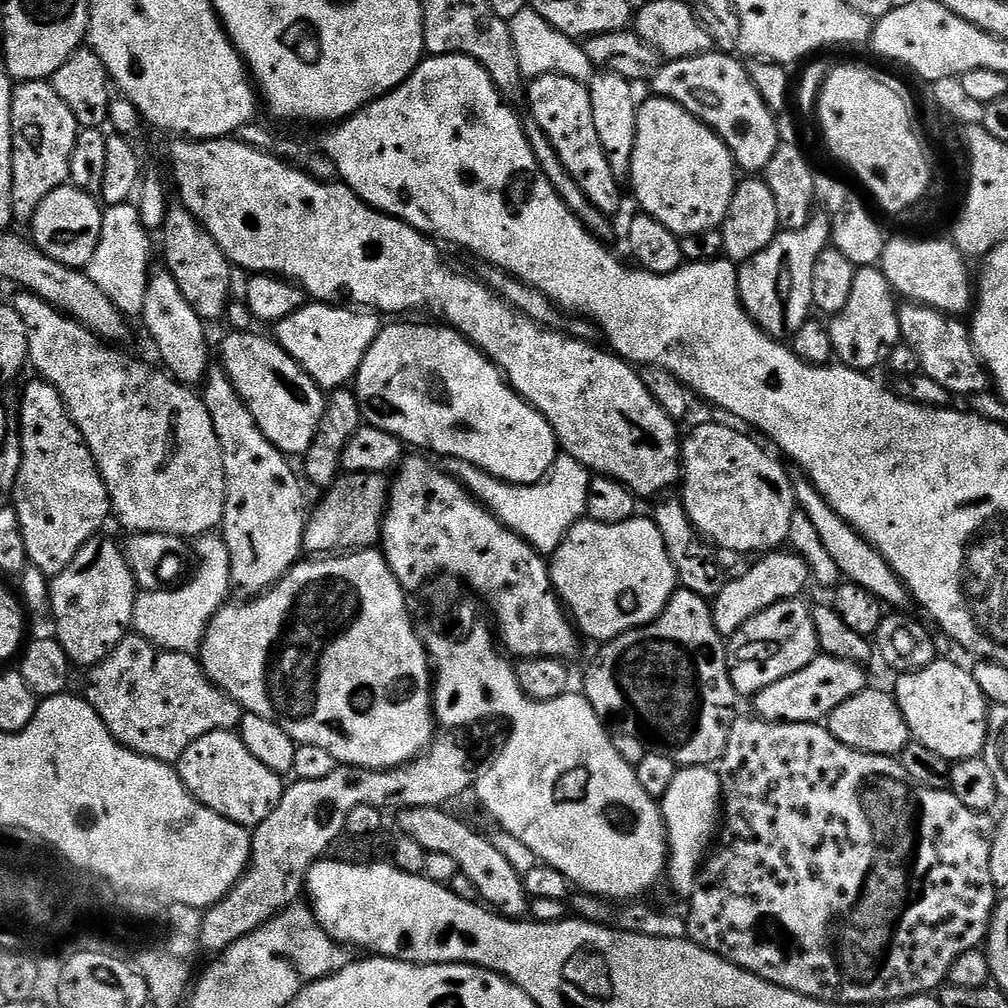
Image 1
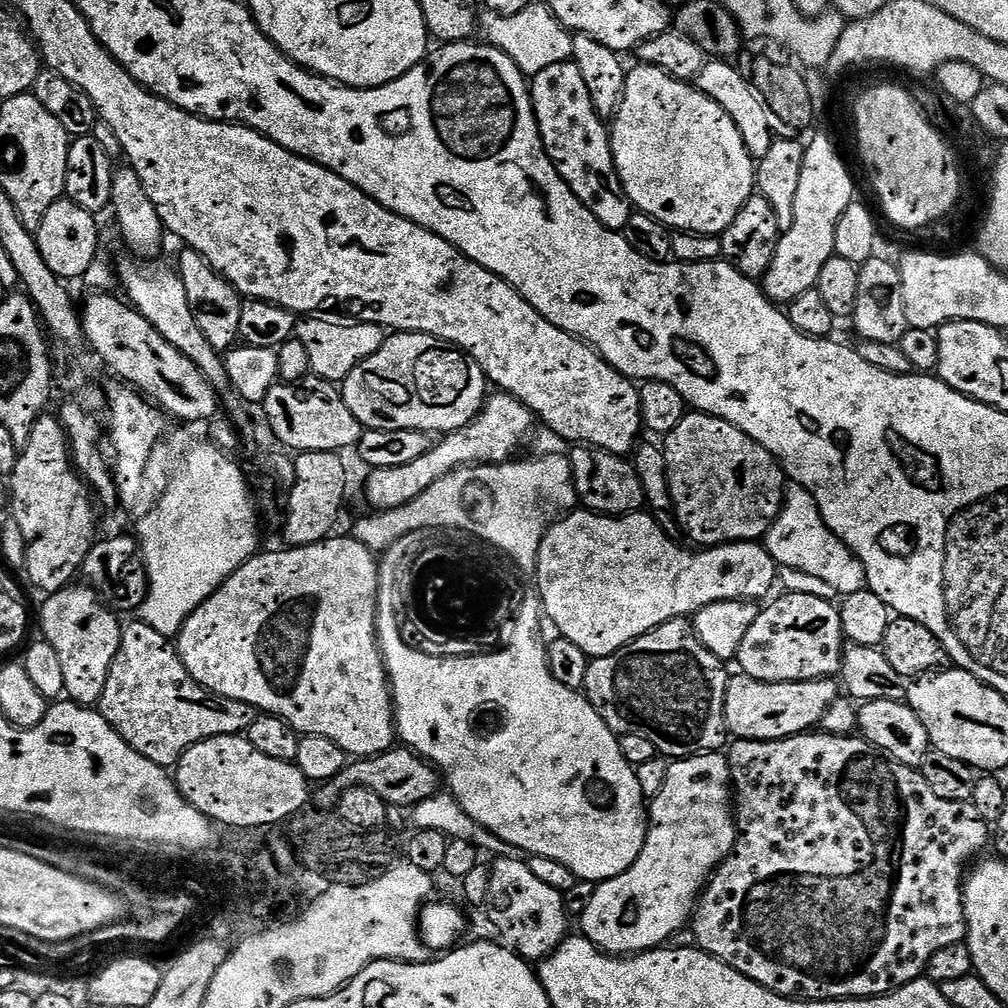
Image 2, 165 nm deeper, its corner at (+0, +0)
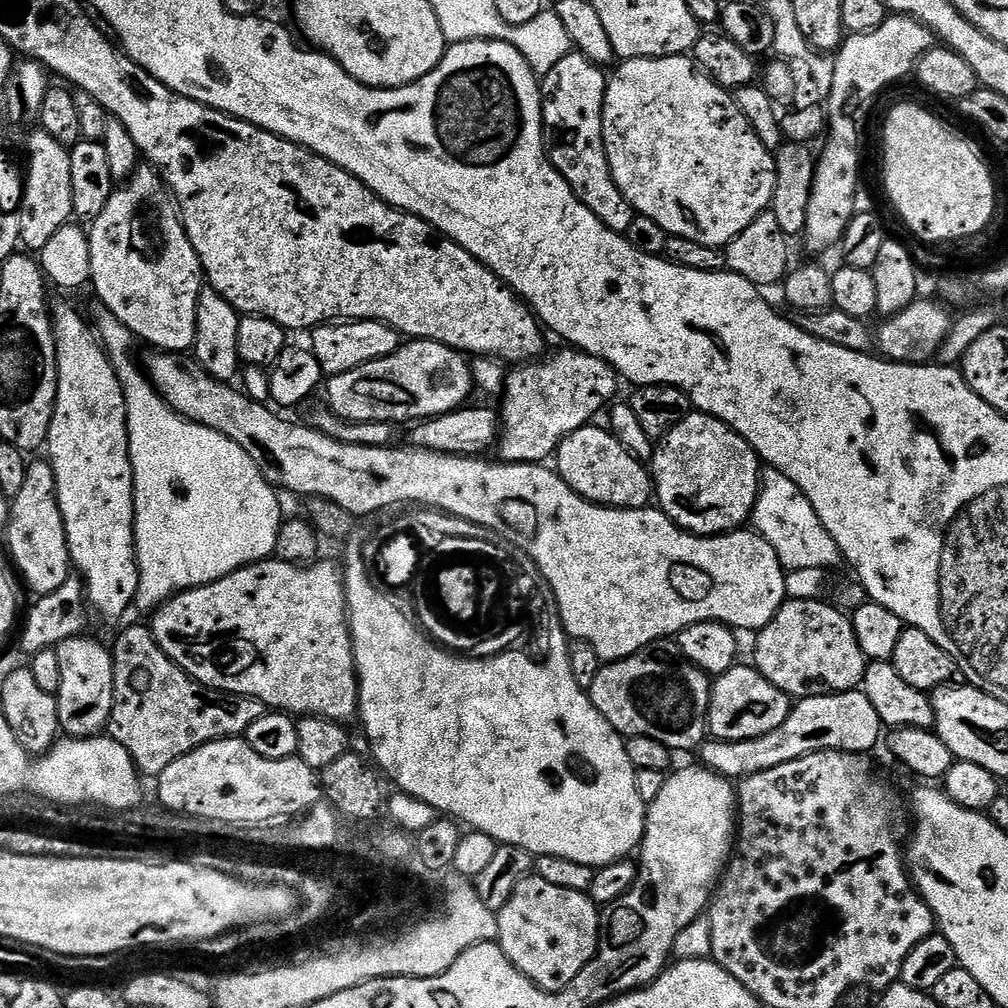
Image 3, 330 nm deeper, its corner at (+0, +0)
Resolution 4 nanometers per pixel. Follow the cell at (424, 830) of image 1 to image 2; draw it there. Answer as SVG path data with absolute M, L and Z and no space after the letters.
M523 859L500 860L491 865L491 870L488 904L492 908L492 924L500 931L499 939L525 960L543 961L570 932L570 913L564 905L564 893L541 882Z

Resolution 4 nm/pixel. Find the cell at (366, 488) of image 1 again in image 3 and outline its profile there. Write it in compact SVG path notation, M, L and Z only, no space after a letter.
M568 346L561 349L561 352L549 351L535 362L521 363L505 375L504 405L498 408L502 421L498 449L503 463L544 464L551 461L565 438L579 428L589 427L595 421L592 419L613 403L612 395L618 383L616 371L589 352Z

